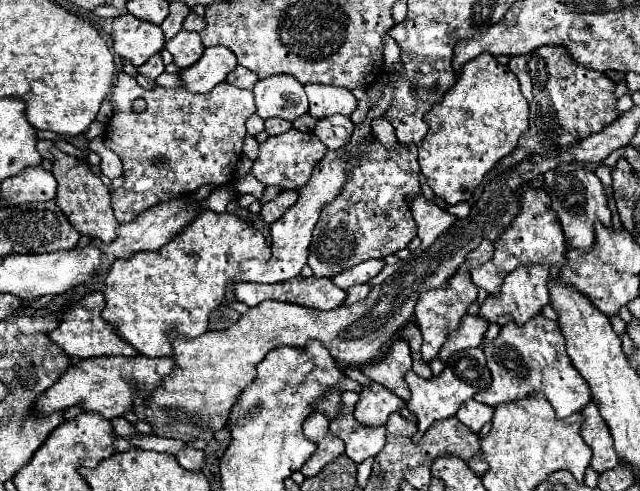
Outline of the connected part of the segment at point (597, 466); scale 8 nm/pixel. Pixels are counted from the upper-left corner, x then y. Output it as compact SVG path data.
M591 402L591 406L585 406L585 410L583 410L581 438L593 450L591 468L595 472L601 474L605 470L613 470L615 466L619 466L617 454L613 450L613 438L609 434L609 428L593 402Z

